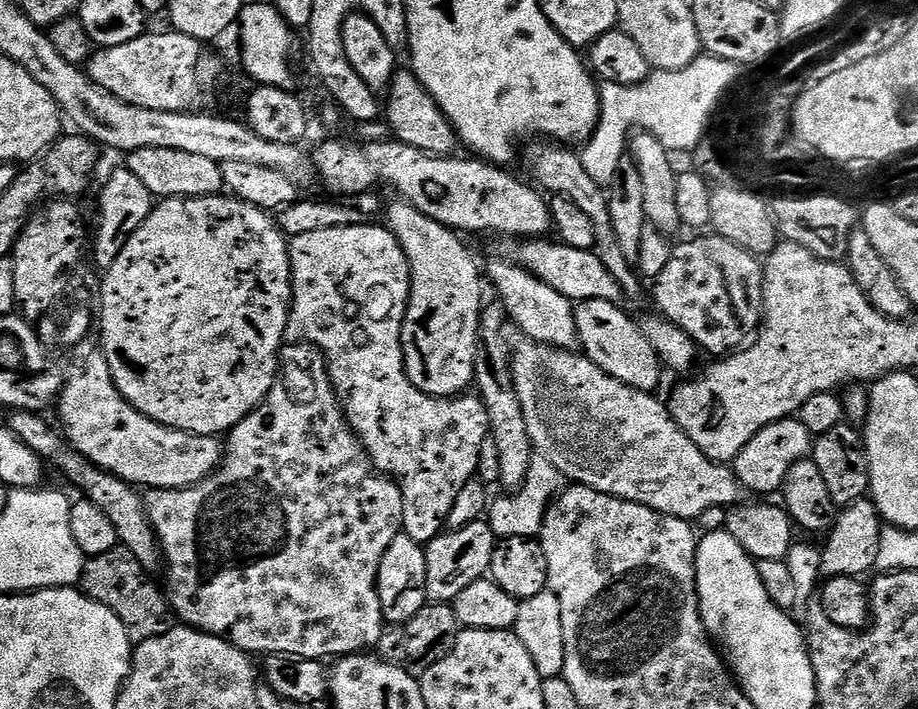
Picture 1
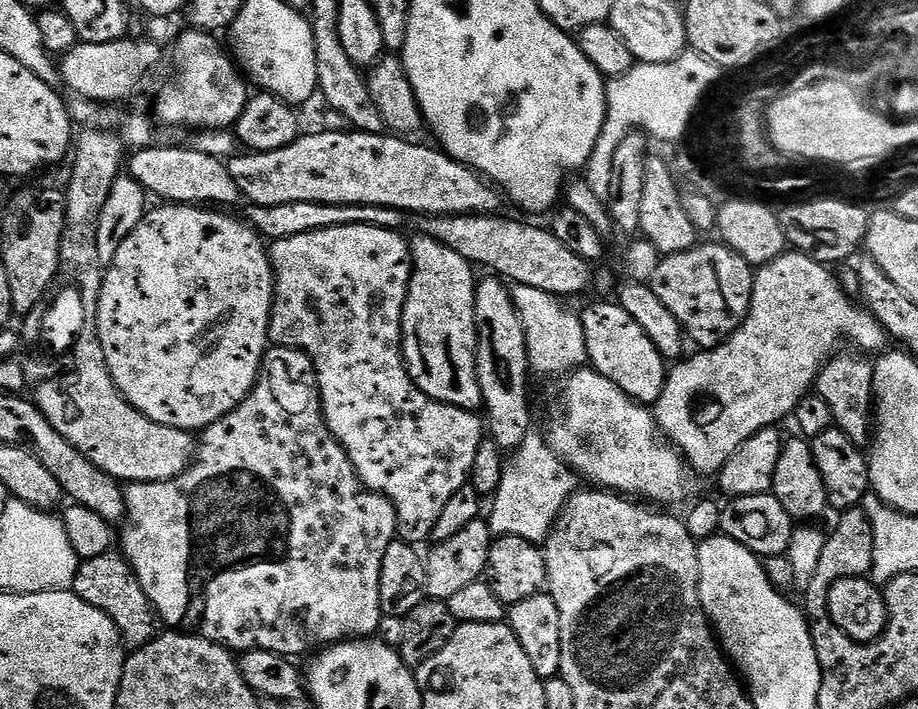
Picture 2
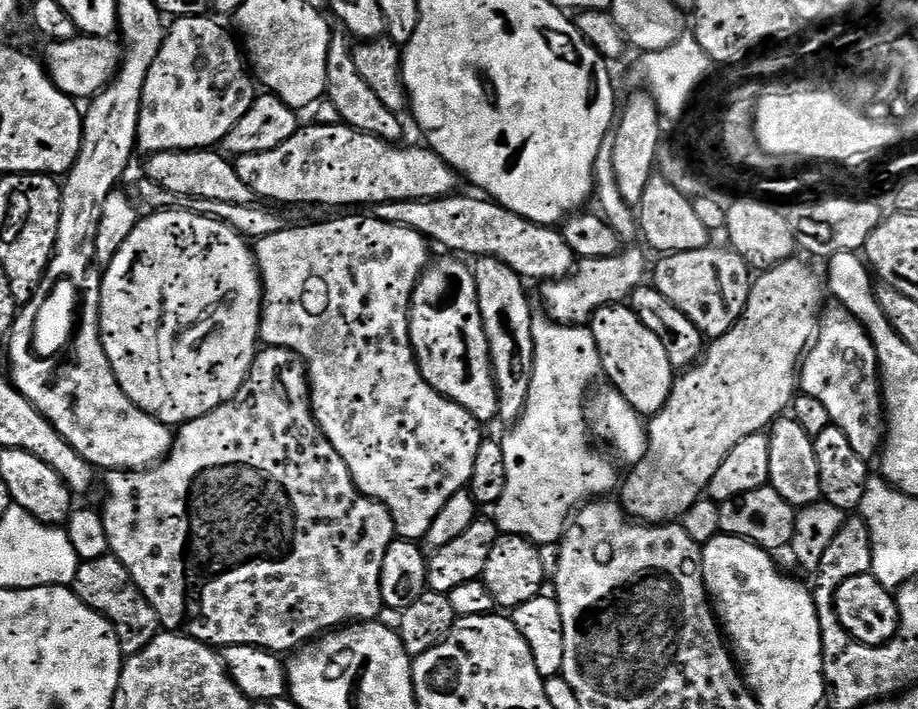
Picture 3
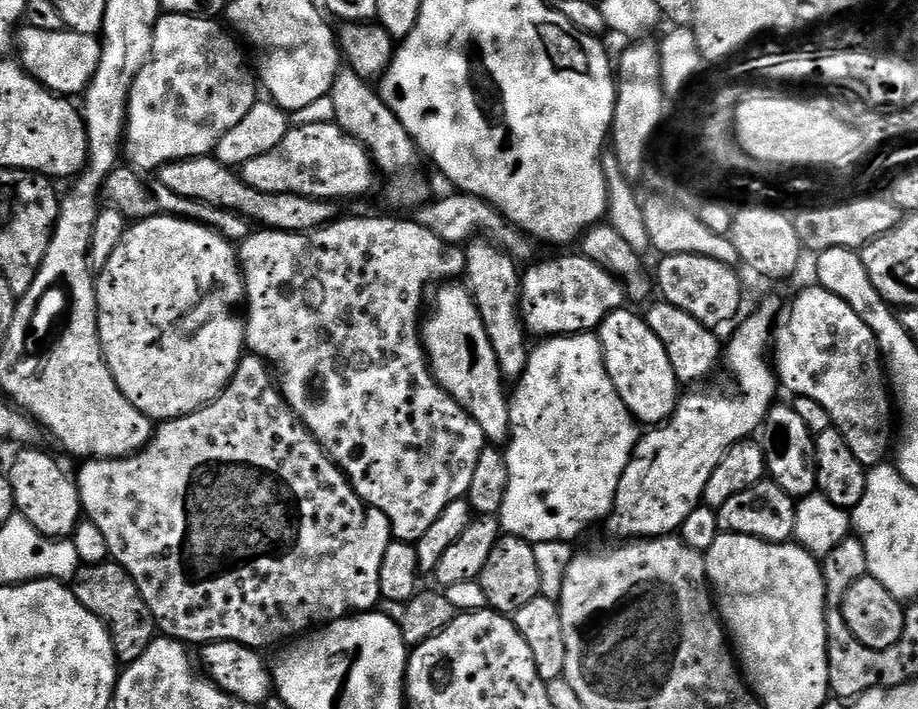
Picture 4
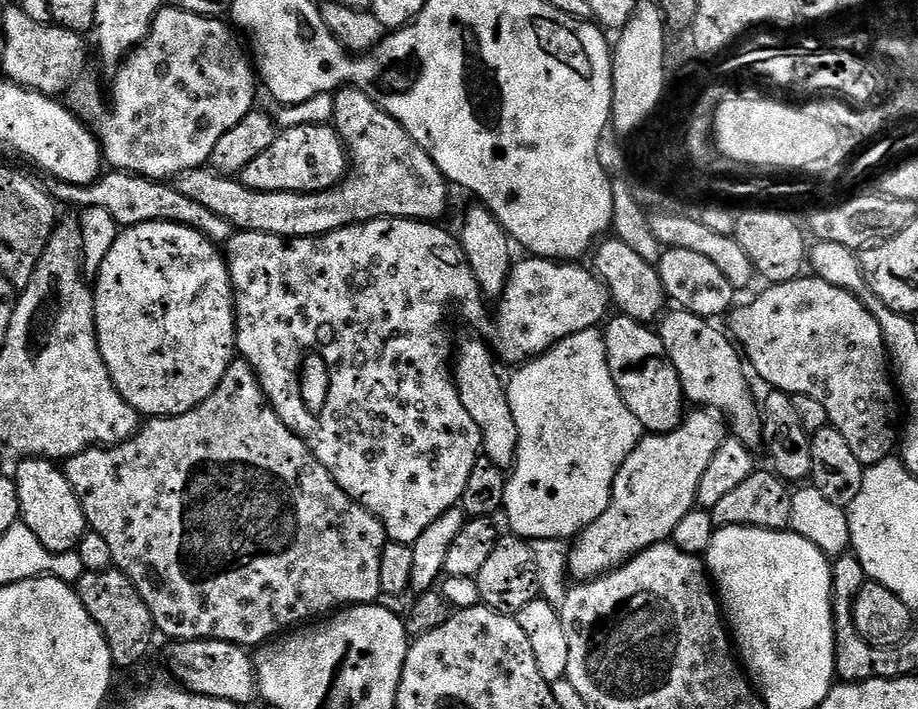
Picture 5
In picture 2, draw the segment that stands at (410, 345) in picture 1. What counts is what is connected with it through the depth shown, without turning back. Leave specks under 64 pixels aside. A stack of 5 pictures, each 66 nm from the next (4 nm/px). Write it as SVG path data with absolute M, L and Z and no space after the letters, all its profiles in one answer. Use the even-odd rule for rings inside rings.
M416 234L416 237L411 237L410 247L412 249L412 277L408 283L408 297L404 303L404 317L400 327L402 347L404 349L404 364L408 367L410 378L418 386L418 390L422 390L422 394L455 408L479 409L484 403L484 398L480 389L478 374L476 373L476 286L478 276L472 273L475 272L473 265L464 260L462 254L454 254L454 250L450 250L445 244L438 243L433 236Z

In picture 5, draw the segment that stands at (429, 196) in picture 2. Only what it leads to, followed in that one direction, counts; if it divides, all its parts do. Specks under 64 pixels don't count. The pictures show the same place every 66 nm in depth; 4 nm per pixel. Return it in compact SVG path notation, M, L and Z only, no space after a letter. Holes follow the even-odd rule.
M303 124L283 129L270 150L262 150L239 179L250 190L259 192L321 192L344 179L350 161L335 127L328 124Z

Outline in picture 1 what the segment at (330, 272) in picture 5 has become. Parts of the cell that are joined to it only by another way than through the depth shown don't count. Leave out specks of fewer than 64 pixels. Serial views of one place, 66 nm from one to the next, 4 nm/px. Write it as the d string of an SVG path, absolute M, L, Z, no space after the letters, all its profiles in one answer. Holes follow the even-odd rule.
M349 226L347 228L331 228L330 230L313 230L311 234L291 237L288 245L288 257L292 267L292 308L288 312L287 339L292 342L303 342L312 344L320 349L328 363L329 378L332 380L332 391L335 392L340 401L340 408L344 411L344 417L348 419L352 433L360 439L360 445L368 454L368 461L373 469L382 476L387 476L399 484L404 495L404 526L403 535L414 538L414 542L427 546L435 536L445 531L448 515L454 507L458 493L466 482L470 482L476 476L478 466L478 454L482 450L482 442L488 435L488 415L486 406L481 402L479 395L465 394L455 398L441 398L439 396L428 396L410 378L404 369L404 351L400 335L404 325L404 315L408 309L408 292L412 289L412 271L408 265L406 254L402 246L396 240L394 233L388 231L387 227L368 228L369 226Z

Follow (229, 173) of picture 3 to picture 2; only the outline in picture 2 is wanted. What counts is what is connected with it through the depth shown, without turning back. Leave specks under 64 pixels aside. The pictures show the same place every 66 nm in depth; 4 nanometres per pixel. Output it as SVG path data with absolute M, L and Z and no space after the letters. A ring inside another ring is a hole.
M190 146L184 148L142 148L133 151L130 156L130 168L132 164L131 179L137 180L143 186L145 193L157 196L157 201L169 204L190 204L193 206L228 206L224 204L241 203L242 197L234 178L230 174L227 163L224 160L214 158L210 154L202 154Z

